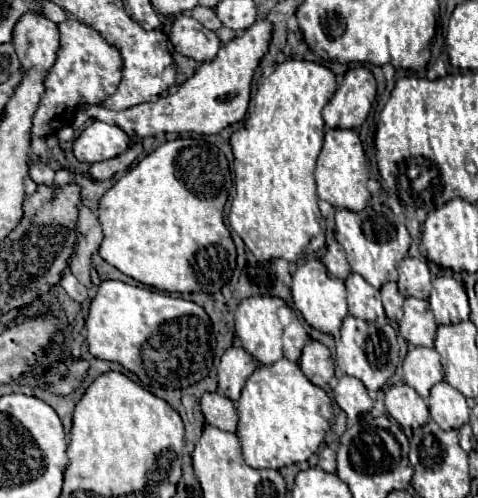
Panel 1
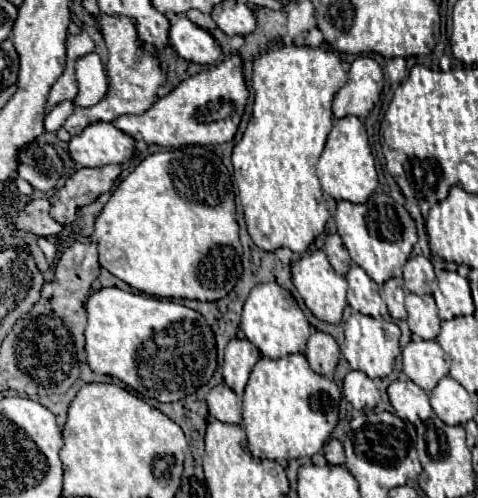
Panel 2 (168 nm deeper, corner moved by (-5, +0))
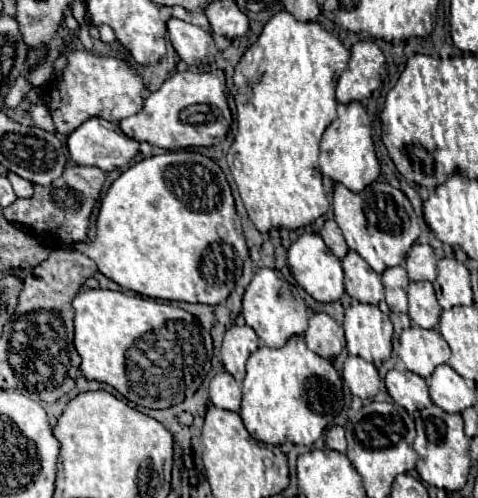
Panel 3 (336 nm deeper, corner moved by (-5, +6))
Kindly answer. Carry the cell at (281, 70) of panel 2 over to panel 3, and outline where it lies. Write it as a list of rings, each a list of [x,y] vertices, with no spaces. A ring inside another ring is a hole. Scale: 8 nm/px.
[[[282,10],[274,14],[264,26],[258,40],[244,52],[234,70],[236,86],[236,122],[238,134],[226,154],[228,168],[238,186],[244,208],[260,232],[272,228],[302,228],[328,212],[330,204],[322,186],[322,172],[318,168],[320,138],[336,118],[334,88],[348,66],[350,52],[318,22],[300,22],[294,14]]]

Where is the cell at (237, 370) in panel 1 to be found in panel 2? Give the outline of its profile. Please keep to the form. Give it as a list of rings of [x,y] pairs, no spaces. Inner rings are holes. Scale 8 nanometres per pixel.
[[[234,338],[234,340],[230,340],[230,344],[226,346],[226,356],[224,356],[224,364],[222,364],[224,382],[226,382],[238,396],[244,394],[248,376],[250,376],[254,364],[256,364],[258,360],[260,360],[260,352],[258,352],[258,348],[256,348],[252,342],[248,342],[248,340]]]

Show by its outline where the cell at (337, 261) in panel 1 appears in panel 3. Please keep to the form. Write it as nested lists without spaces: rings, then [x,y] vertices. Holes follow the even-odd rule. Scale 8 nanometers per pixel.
[[[326,220],[326,224],[322,226],[320,230],[320,236],[324,238],[326,246],[332,250],[332,254],[336,258],[344,258],[346,252],[348,252],[348,246],[346,246],[346,240],[342,236],[342,232],[338,230],[338,224],[334,220]]]

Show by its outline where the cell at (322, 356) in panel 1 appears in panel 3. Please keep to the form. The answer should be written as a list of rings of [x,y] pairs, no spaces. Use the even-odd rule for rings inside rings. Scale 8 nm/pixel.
[[[316,312],[308,320],[308,330],[304,332],[306,344],[312,352],[322,358],[334,358],[346,344],[343,327],[326,312]]]

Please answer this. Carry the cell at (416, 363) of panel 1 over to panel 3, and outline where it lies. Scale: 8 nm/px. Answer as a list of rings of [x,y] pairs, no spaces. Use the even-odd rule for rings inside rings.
[[[410,326],[400,334],[398,356],[410,372],[428,378],[436,366],[448,362],[450,346],[440,332]]]

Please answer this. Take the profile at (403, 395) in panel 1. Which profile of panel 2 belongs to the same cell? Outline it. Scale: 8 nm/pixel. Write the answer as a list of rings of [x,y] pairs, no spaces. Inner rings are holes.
[[[396,380],[388,386],[390,404],[394,406],[394,412],[402,420],[428,420],[432,408],[428,402],[428,394],[416,386],[412,380]]]

